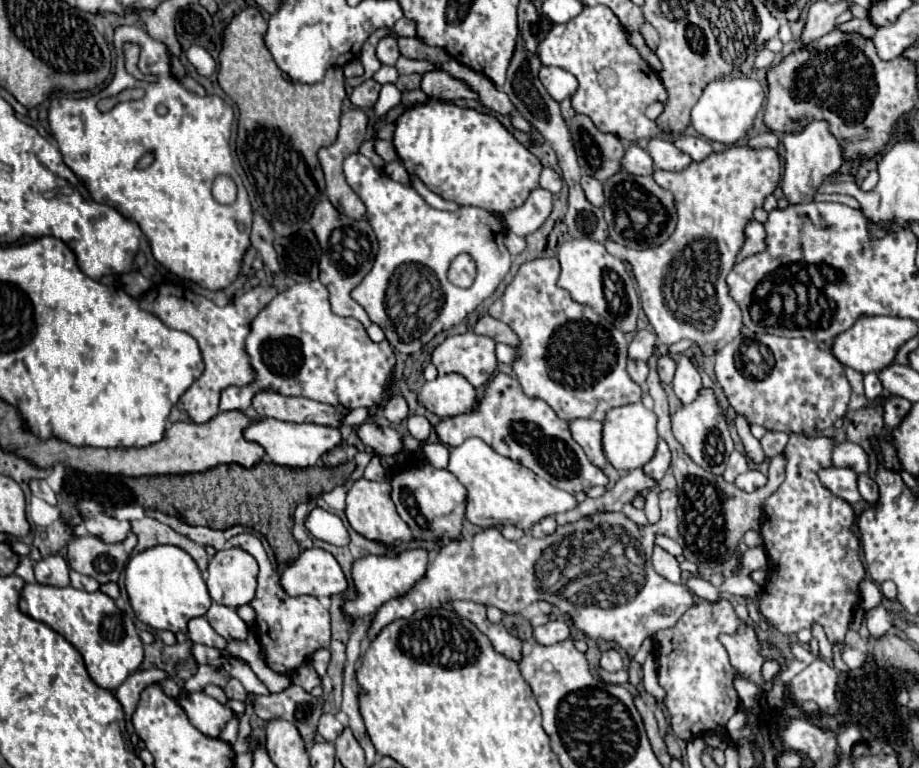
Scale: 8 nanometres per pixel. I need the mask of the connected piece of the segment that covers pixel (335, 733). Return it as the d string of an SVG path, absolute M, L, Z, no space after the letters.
M323 713L319 719L319 735L325 737L325 741L333 743L341 733L343 733L343 725L331 715L331 713Z

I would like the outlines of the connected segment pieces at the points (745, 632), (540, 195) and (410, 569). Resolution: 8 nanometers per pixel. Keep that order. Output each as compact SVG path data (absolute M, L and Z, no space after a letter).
M741 621L737 631L735 631L735 635L719 635L719 641L727 649L731 665L741 675L745 675L749 681L753 681L763 693L771 691L773 681L777 679L777 675L771 681L763 679L761 669L769 659L761 655L763 643L761 643L761 639L757 635L757 627L755 625Z
M537 187L535 191L531 191L531 195L521 207L503 213L505 227L519 237L537 231L551 213L551 201L553 201L551 191Z
M407 549L395 555L367 555L361 557L353 563L351 567L351 575L353 575L353 585L355 585L355 599L347 599L343 603L343 615L349 621L357 621L363 615L375 613L383 603L387 603L389 599L397 599L407 595L407 591L411 591L411 587L423 579L423 575L427 573L427 561L429 561L429 553L425 549Z

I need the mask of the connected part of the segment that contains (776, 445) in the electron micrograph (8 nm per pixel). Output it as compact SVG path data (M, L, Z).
M769 431L761 439L761 447L763 447L767 457L775 457L775 455L779 455L783 451L783 447L787 445L787 439L789 439L787 433L773 433L773 431Z

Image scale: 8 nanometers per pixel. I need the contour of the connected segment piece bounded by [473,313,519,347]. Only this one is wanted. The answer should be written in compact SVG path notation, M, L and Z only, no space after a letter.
M485 313L483 317L479 317L479 321L477 321L477 325L473 327L473 331L475 331L477 335L487 335L487 337L491 337L493 341L501 341L501 343L507 343L507 345L511 345L511 347L515 347L515 345L519 343L517 337L515 337L515 333L509 329L509 325L493 319L493 317L487 315L487 313Z

